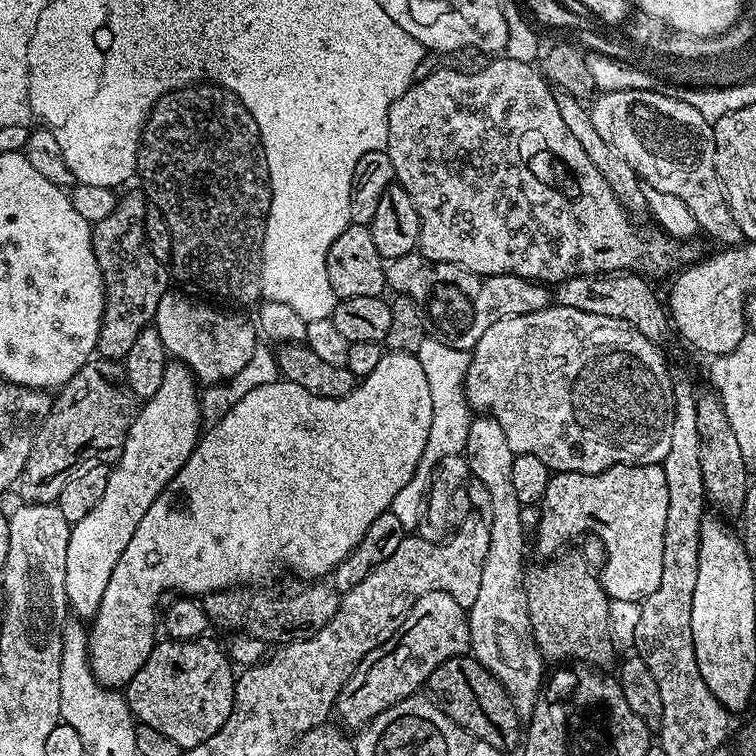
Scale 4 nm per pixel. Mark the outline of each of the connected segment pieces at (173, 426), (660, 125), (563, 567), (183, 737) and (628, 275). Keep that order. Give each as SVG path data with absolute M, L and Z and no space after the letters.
M170 362L166 366L166 374L162 374L162 386L154 398L143 401L132 418L132 425L124 443L122 454L115 464L111 465L106 482L106 490L98 501L98 506L82 518L82 522L72 525L70 546L66 546L66 598L71 615L81 616L84 622L91 621L102 602L102 594L106 594L106 586L110 583L110 574L114 574L114 566L118 566L118 558L122 558L122 550L126 550L130 538L134 538L134 530L138 530L138 522L150 506L154 506L154 498L162 494L162 490L182 470L186 458L196 449L198 431L196 423L201 423L198 388L192 381L192 372L184 364Z
M660 91L600 92L590 104L594 130L598 130L605 142L633 167L645 185L682 198L690 214L694 214L701 233L713 236L720 246L743 245L744 235L738 230L738 222L734 222L734 214L716 173L713 125L676 94L667 96Z
M572 556L569 560L552 558L541 568L536 568L524 577L524 593L526 594L526 606L532 628L532 637L538 646L538 650L544 655L545 661L560 660L556 662L579 662L584 666L604 666L612 660L612 646L614 639L609 628L610 601L604 593L604 587L595 575L588 573L588 568Z
M204 638L161 639L152 645L152 653L146 658L142 670L138 670L138 674L134 674L132 681L126 685L126 699L133 717L139 723L154 727L182 749L198 746L198 742L206 742L210 734L218 734L226 718L230 718L230 710L234 706L236 676L233 665L221 649L219 652L214 645L207 644L206 641L207 639Z
M614 272L606 276L572 276L555 285L555 303L562 308L586 310L586 314L606 314L606 318L618 318L622 322L634 326L634 330L638 330L638 334L642 334L646 339L660 342L660 339L670 332L670 318L666 313L666 306L661 295L659 298L655 290L647 283L651 284L643 275L634 272Z

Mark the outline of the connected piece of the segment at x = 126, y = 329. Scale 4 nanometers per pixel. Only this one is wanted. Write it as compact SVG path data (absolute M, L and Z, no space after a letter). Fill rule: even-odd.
M143 191L128 192L117 199L111 214L92 225L94 258L98 258L106 285L104 325L100 328L96 347L99 355L106 360L120 362L126 354L130 354L134 338L138 338L138 334L153 323L158 304L170 288L169 269L154 258L144 237L144 215L148 207L150 204Z

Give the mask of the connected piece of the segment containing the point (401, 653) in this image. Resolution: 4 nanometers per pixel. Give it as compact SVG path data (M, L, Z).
M445 592L422 594L404 616L396 633L382 642L379 648L370 650L370 654L362 658L354 674L342 686L334 705L335 715L340 715L339 723L349 724L353 730L363 728L392 704L407 696L417 695L418 690L427 685L430 674L442 666L442 662L465 655L469 648L470 630L465 608Z

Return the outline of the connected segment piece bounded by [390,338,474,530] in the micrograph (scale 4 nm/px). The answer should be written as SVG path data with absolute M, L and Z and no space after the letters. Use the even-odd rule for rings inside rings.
M427 338L415 352L418 362L422 362L422 371L426 374L426 383L430 386L430 434L426 437L426 450L422 450L422 458L414 470L414 478L398 494L394 494L394 502L390 511L402 522L405 530L415 530L420 525L420 516L424 513L424 504L428 501L428 487L434 474L434 466L442 462L442 458L461 455L466 446L466 438L470 434L470 426L474 419L474 410L468 404L464 393L464 379L468 369L468 352L446 346L446 342Z

